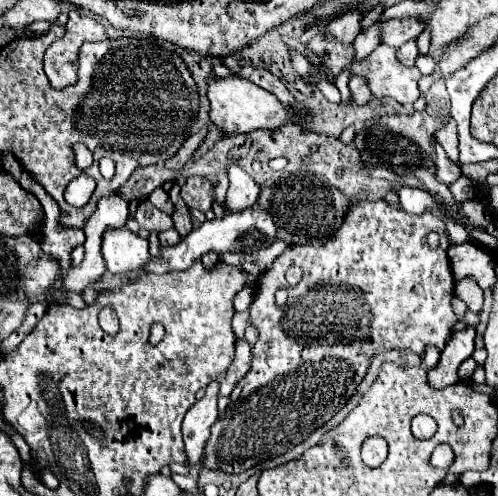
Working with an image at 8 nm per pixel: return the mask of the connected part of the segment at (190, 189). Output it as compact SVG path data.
M188 177L180 195L192 209L200 209L206 213L214 203L214 183L206 177Z

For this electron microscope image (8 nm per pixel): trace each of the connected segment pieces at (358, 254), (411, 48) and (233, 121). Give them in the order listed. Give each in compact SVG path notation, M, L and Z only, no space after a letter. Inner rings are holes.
M382 199L380 201L362 201L362 203L356 203L354 207L350 207L348 213L346 213L346 217L344 217L342 227L326 243L322 243L322 245L310 245L310 243L308 245L294 245L292 249L288 247L274 261L272 269L268 269L256 281L256 299L250 305L250 323L254 327L258 327L260 337L258 337L256 345L252 347L252 367L246 373L246 377L234 387L226 411L220 413L220 417L212 425L212 435L210 435L210 439L208 439L206 447L204 447L204 461L202 461L204 467L206 469L218 469L218 471L224 471L224 473L242 473L242 471L246 471L246 469L250 469L250 467L254 467L254 465L258 465L262 461L268 461L268 459L274 459L274 457L286 453L290 447L302 443L312 431L316 431L318 427L322 427L326 421L330 421L336 415L336 411L354 395L358 383L366 375L366 369L368 369L372 357L378 355L378 353L384 353L388 349L410 349L416 355L422 355L426 345L436 345L438 349L444 349L446 341L452 335L450 327L458 321L458 317L454 315L452 305L450 305L450 299L454 295L454 275L452 275L452 269L450 269L450 261L448 261L446 251L448 251L446 227L440 225L440 221L436 221L436 217L432 217L430 213L424 213L424 215L408 215L400 207L388 205ZM432 231L436 231L440 235L440 245L436 249L430 249L430 245L428 245L428 233L432 233ZM292 265L298 265L304 271L304 277L302 277L302 281L296 287L290 287L288 281L286 281L286 277L284 277L284 273ZM280 287L286 287L288 289L288 301L282 307L278 307L276 301L274 301L274 291L278 291Z
M408 41L404 43L398 51L396 51L398 61L402 61L406 67L414 67L416 57L418 57L418 49L416 49L416 41Z
M228 75L228 77L210 77L208 79L208 99L210 99L210 111L208 117L210 121L224 129L226 135L238 135L238 133L248 133L254 129L276 129L280 125L294 123L292 115L294 111L286 105L282 105L272 93L264 91L262 87L256 87L254 83L238 77L238 75Z

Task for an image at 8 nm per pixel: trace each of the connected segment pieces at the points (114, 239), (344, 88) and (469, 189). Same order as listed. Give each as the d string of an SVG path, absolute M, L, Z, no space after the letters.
M126 227L106 229L102 235L102 257L106 269L112 273L140 271L148 255L148 239L142 239Z
M344 67L344 69L338 73L338 79L336 79L336 87L338 87L338 89L340 89L340 93L342 93L342 103L348 103L348 101L350 101L348 75L350 75L350 67Z
M462 175L458 181L450 183L448 189L450 189L450 193L452 193L452 197L454 197L454 201L456 201L458 205L470 198L474 198L474 185L472 185L472 181L470 181L468 177L464 177L464 175Z

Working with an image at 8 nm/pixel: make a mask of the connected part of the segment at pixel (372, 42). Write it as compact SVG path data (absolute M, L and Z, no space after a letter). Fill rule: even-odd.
M372 25L368 31L364 31L364 33L360 33L360 35L356 37L352 63L366 59L378 45L380 45L380 29L378 29L378 25Z

